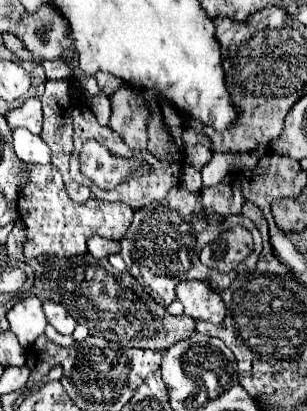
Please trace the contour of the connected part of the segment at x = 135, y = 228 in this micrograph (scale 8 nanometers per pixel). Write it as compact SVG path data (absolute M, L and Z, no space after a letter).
M176 185L170 189L168 197L160 205L152 203L146 207L146 215L134 217L124 239L120 241L122 245L120 255L126 261L130 275L142 287L148 287L154 293L156 303L162 307L168 307L172 301L176 301L174 287L180 281L186 281L186 279L208 281L210 279L214 285L224 287L234 277L234 275L222 275L220 271L210 271L210 267L202 265L200 251L206 245L216 243L218 237L224 233L224 229L208 225L206 221L194 221L190 217L192 211L196 211L202 219L206 219L206 215L200 209L200 193L190 193L184 187Z

